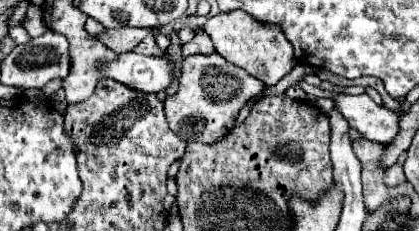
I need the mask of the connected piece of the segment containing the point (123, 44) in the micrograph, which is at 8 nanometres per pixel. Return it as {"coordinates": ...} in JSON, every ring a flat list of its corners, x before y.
{"coordinates":[[122,27,122,29,106,29,98,39,114,53,126,53,126,51,132,51,148,33,150,29]]}

